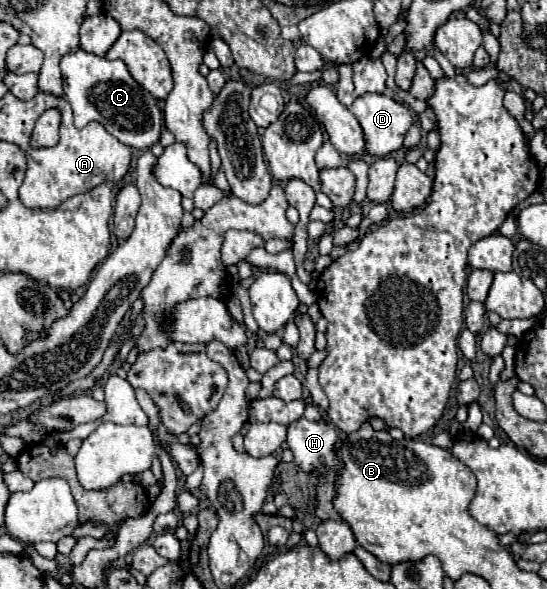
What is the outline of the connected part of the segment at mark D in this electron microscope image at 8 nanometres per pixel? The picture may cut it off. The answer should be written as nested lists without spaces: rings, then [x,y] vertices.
[[[366,93],[366,95],[358,97],[350,105],[350,111],[354,113],[358,123],[362,125],[362,131],[364,131],[370,155],[384,157],[384,155],[392,153],[392,151],[402,149],[404,135],[406,135],[408,127],[412,125],[412,113],[410,113],[410,109],[406,105],[400,105],[392,97],[386,97],[382,93]]]

